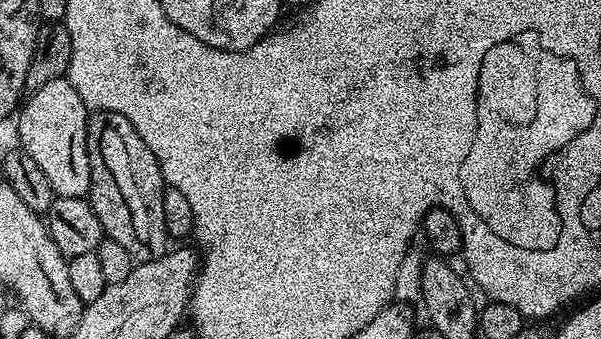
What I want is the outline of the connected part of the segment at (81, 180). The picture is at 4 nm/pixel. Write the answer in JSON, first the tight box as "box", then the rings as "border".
{"box":[18,77,91,198],"border":[[[66,77],[49,80],[49,84],[30,91],[18,111],[18,145],[26,154],[33,156],[33,161],[41,167],[41,172],[45,172],[58,197],[87,198],[91,193],[91,169],[87,151],[88,117],[89,111],[81,100],[79,90],[73,88]]]}

